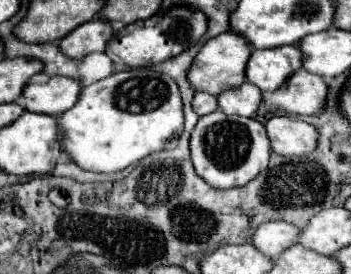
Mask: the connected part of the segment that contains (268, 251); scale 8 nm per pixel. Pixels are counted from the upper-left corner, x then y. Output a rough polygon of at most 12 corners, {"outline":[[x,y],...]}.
{"outline":[[266,222],[252,236],[262,254],[278,258],[302,230],[288,222]]}

